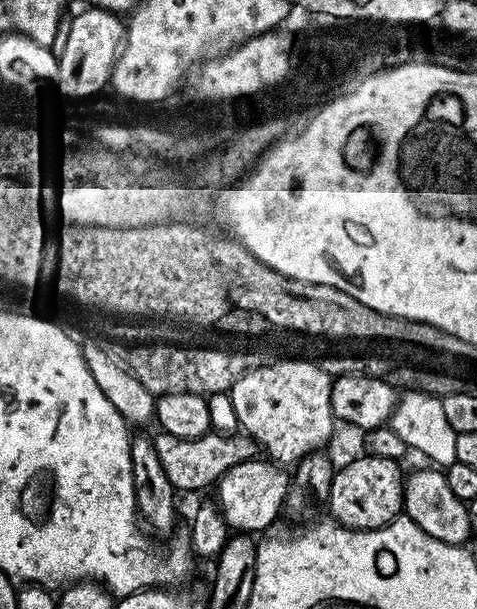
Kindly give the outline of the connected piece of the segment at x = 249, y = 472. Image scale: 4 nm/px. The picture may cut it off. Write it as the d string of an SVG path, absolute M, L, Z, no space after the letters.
M258 456L243 464L235 464L215 484L215 501L221 507L226 524L237 532L268 531L277 514L282 513L282 506L288 494L290 475L278 463Z

